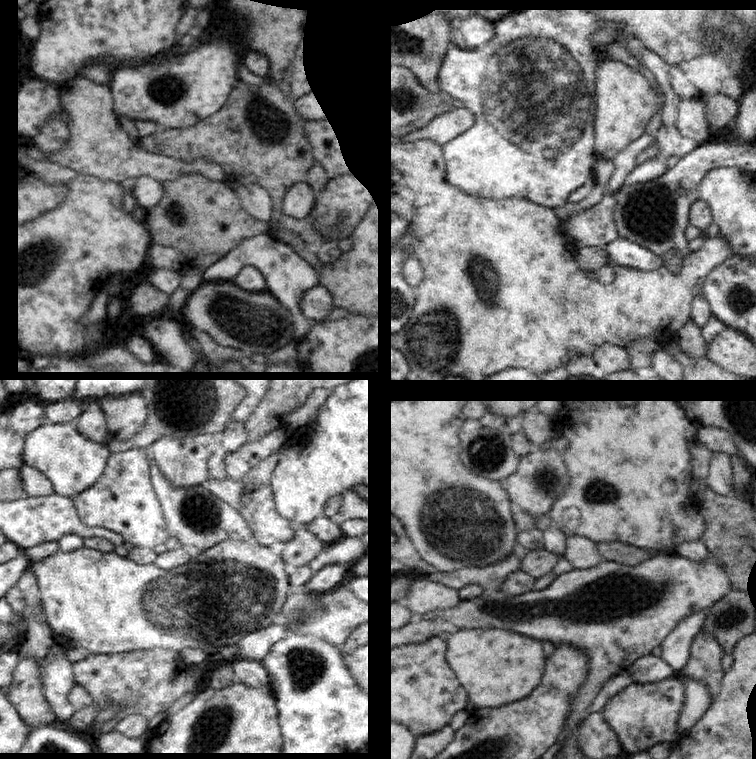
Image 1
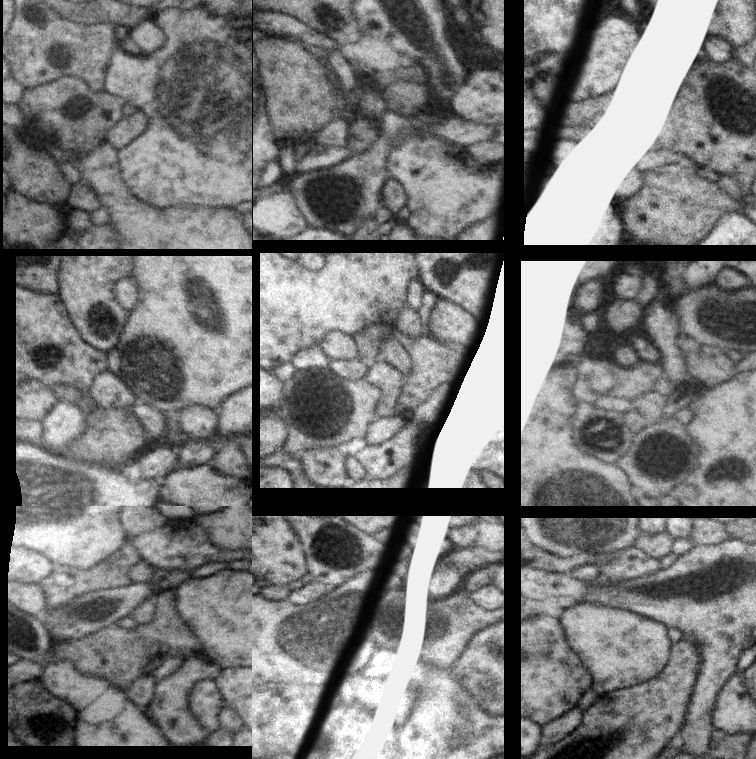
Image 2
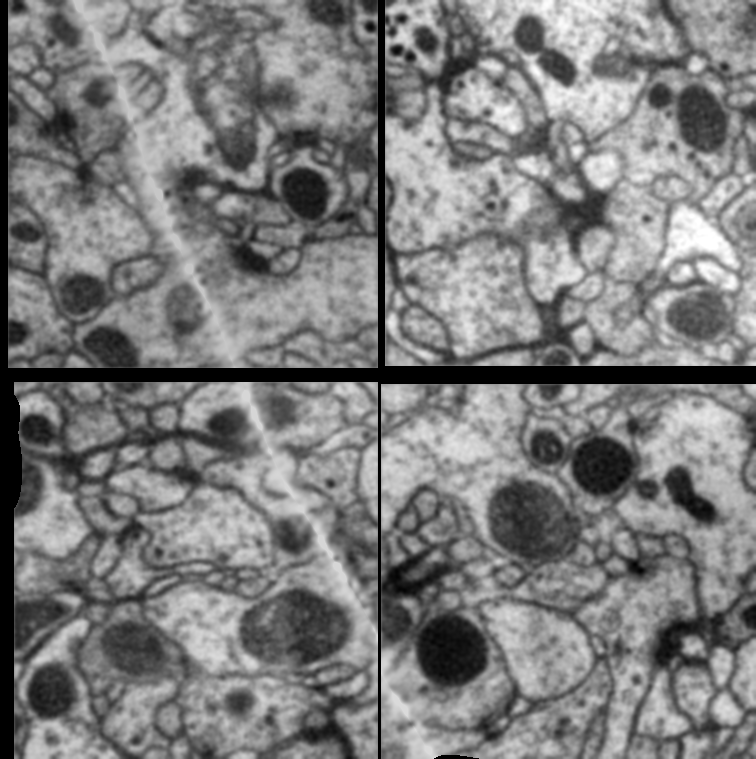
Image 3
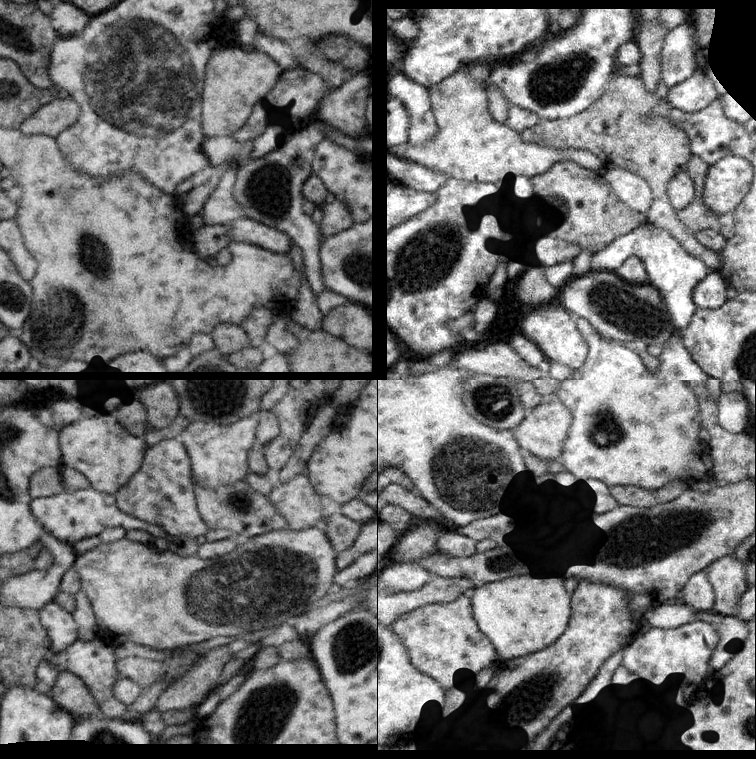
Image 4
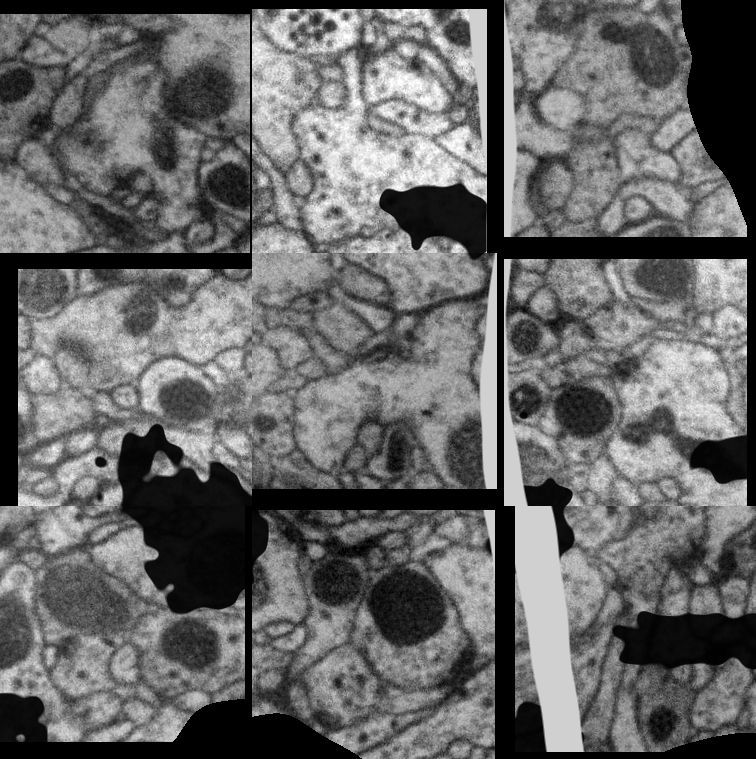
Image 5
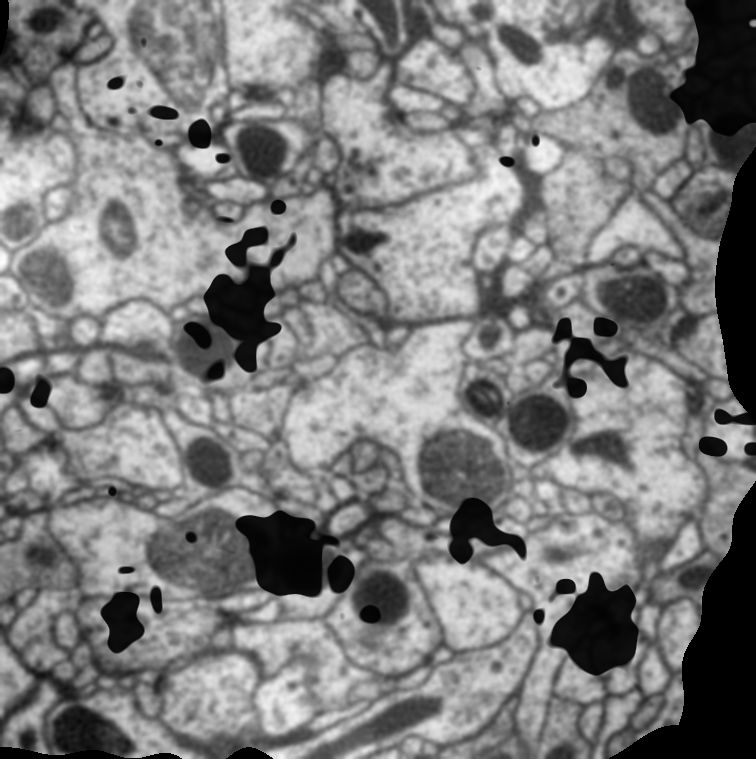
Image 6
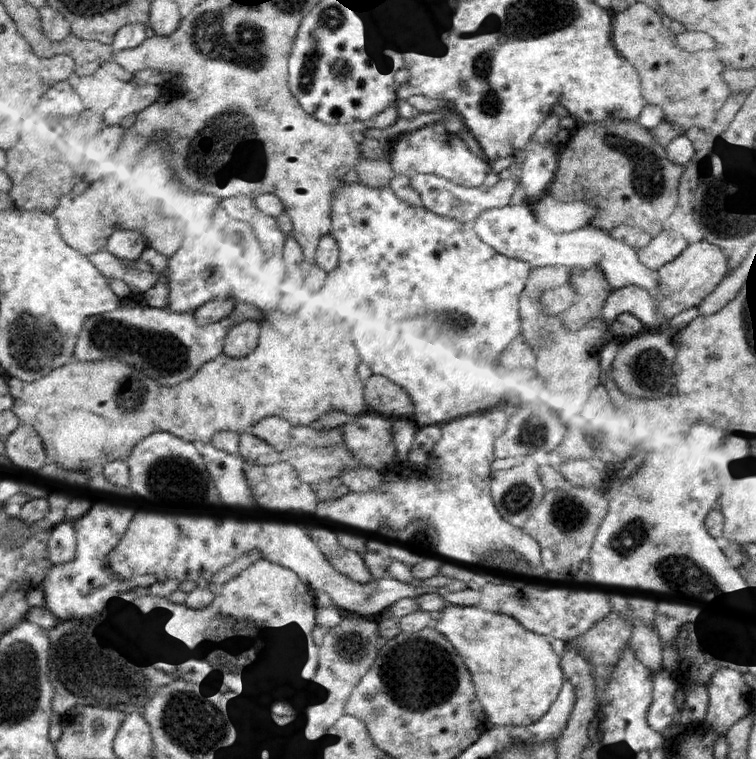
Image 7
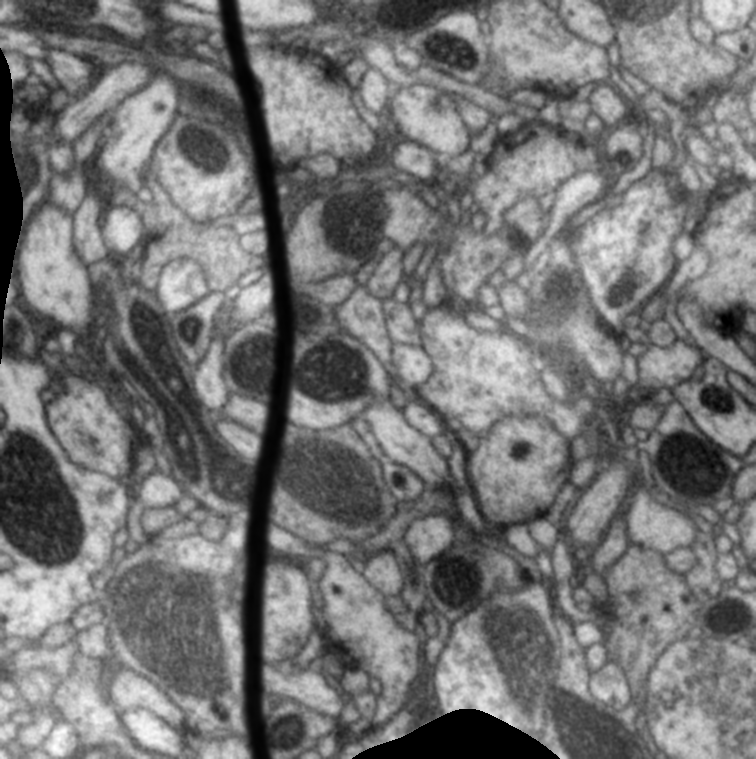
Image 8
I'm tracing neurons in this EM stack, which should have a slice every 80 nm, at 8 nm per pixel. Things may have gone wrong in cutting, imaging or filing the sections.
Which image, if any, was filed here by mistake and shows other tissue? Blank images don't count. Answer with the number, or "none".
8

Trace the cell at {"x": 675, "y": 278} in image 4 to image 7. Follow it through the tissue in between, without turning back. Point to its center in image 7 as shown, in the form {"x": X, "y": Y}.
{"x": 514, "y": 232}

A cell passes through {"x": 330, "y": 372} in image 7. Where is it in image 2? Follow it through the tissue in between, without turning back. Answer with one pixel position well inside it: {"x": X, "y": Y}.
{"x": 224, "y": 311}

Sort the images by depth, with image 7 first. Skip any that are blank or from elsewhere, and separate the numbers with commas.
7, 5, 3, 6, 2, 1, 4

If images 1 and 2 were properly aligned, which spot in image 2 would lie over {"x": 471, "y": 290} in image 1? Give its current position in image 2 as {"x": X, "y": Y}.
{"x": 181, "y": 305}

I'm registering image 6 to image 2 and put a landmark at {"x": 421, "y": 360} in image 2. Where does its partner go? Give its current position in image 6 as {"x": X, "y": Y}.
{"x": 315, "y": 322}

